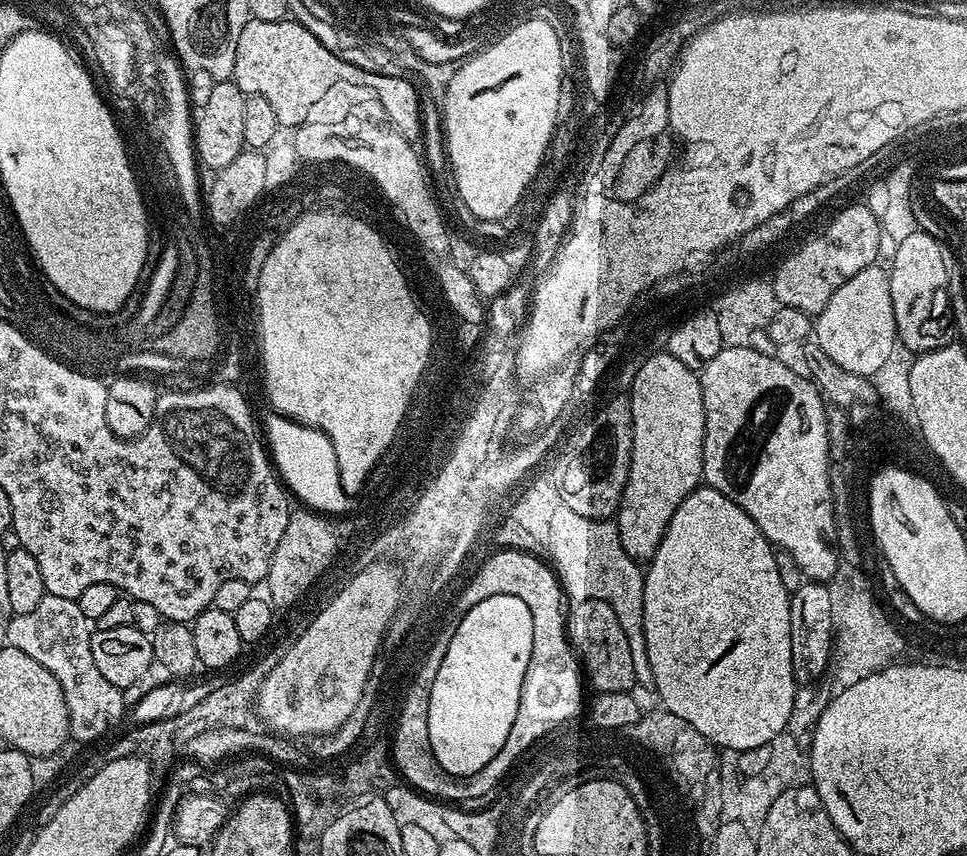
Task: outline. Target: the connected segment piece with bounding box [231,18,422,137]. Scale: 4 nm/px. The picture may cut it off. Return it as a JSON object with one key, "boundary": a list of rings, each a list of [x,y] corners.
{"boundary":[[[292,18],[275,20],[274,22],[249,19],[248,24],[242,26],[238,34],[231,79],[245,94],[266,98],[266,102],[270,102],[270,110],[274,110],[277,125],[289,130],[303,124],[308,114],[323,100],[326,90],[331,85],[337,85],[338,82],[352,82],[354,86],[376,88],[376,92],[379,92],[380,96],[383,97],[384,104],[389,104],[391,107],[390,118],[398,118],[401,128],[404,128],[408,136],[416,136],[416,119],[422,115],[422,103],[420,104],[422,100],[418,95],[417,85],[413,81],[367,72],[350,62],[343,61],[342,58],[328,50],[310,30]]]}

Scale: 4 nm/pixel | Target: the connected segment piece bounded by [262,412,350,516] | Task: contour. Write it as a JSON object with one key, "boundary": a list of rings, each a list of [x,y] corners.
{"boundary":[[[280,413],[270,414],[265,424],[264,421],[262,424],[264,438],[273,465],[287,489],[313,511],[327,515],[347,515],[350,504],[340,492],[340,467],[337,466],[337,455],[334,454],[333,444],[328,436]]]}

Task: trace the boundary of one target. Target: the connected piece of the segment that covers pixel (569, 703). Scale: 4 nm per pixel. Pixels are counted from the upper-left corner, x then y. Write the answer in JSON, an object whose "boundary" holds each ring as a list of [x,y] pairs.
{"boundary":[[[505,547],[494,552],[493,556],[481,562],[480,569],[469,578],[468,585],[459,589],[459,593],[464,595],[464,600],[459,601],[460,608],[471,610],[484,600],[484,580],[492,580],[492,584],[488,584],[492,592],[496,595],[510,594],[526,602],[534,618],[534,642],[530,646],[530,662],[522,682],[518,714],[514,714],[514,726],[510,726],[510,734],[502,746],[504,756],[515,765],[535,740],[542,739],[547,732],[555,733],[565,716],[576,712],[579,693],[585,690],[586,684],[582,679],[582,665],[568,638],[566,597],[560,587],[560,577],[543,559],[526,551]]]}

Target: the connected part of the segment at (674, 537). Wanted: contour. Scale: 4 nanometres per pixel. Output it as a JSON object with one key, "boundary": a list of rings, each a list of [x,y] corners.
{"boundary":[[[701,486],[695,492],[691,492],[678,506],[674,518],[670,518],[662,542],[644,572],[646,654],[650,658],[652,682],[659,696],[659,703],[711,740],[717,749],[733,748],[732,752],[737,754],[756,746],[772,744],[775,736],[787,729],[798,687],[792,669],[792,647],[790,646],[791,605],[791,595],[786,590],[786,586],[782,586],[782,574],[778,574],[774,546],[764,537],[762,530],[758,530],[753,520],[730,497],[723,496],[718,490]]]}

